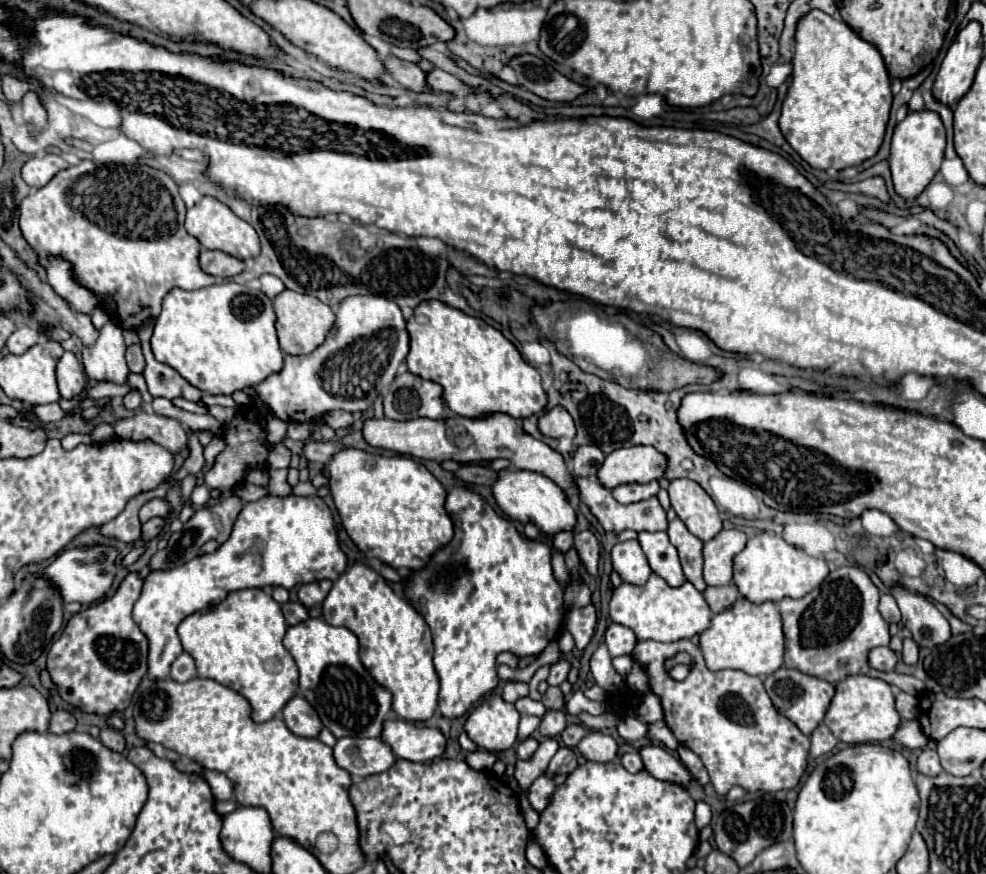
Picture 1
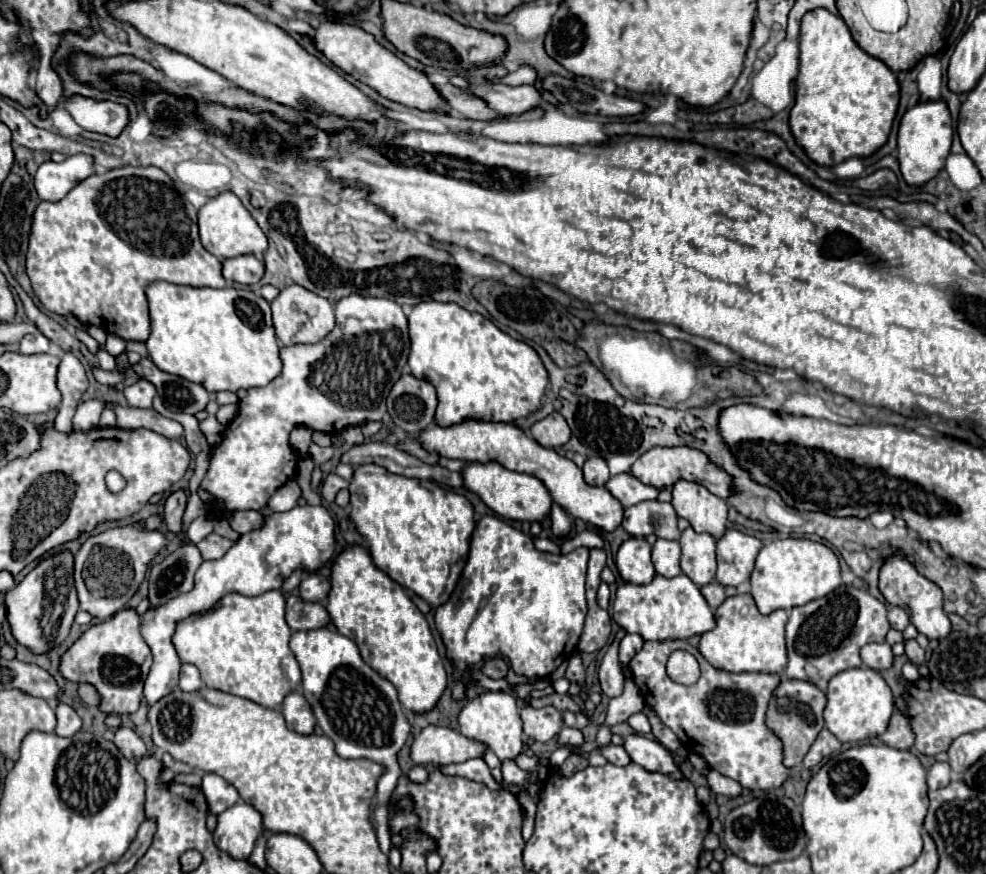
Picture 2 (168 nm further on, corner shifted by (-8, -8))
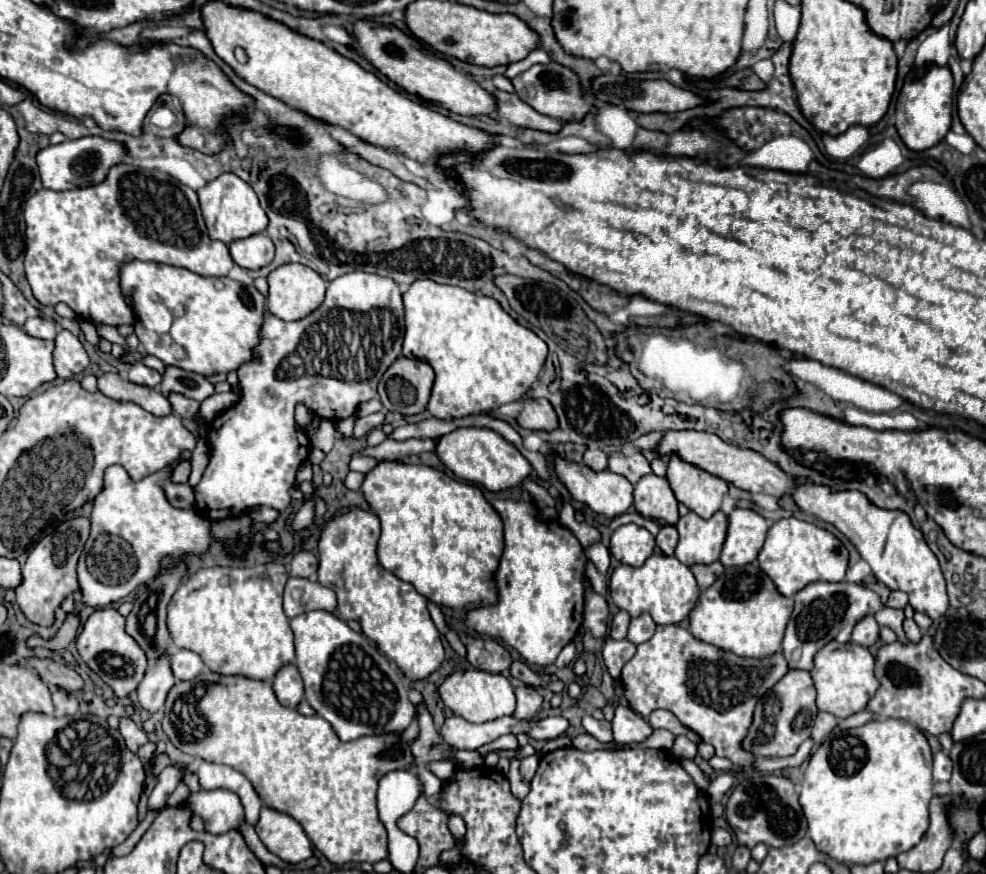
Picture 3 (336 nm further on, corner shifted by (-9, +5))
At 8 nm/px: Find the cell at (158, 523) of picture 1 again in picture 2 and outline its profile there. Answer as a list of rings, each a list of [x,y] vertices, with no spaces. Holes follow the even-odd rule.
[[[175,490],[165,498],[165,522],[167,530],[179,534],[181,532],[181,518],[187,506],[187,496],[183,490]]]

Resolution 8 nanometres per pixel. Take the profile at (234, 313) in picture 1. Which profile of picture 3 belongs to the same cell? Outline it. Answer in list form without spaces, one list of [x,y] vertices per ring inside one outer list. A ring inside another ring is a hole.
[[[146,261],[124,263],[120,277],[122,291],[128,297],[128,303],[136,315],[134,333],[138,335],[148,355],[158,357],[166,365],[174,365],[206,377],[216,373],[230,373],[246,361],[254,361],[254,349],[258,347],[266,313],[266,297],[258,293],[254,285],[244,285],[230,277],[202,277],[188,269]]]

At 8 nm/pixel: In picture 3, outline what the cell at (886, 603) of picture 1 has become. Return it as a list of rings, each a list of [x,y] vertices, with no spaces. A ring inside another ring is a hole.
[[[892,591],[886,605],[892,609],[904,609],[908,605],[908,595],[904,591]]]

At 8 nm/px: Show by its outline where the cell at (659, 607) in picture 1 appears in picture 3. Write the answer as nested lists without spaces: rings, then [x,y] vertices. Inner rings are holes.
[[[652,555],[642,567],[618,565],[610,577],[610,595],[612,601],[630,613],[630,617],[638,617],[642,613],[650,613],[658,625],[680,623],[690,615],[690,609],[698,603],[700,587],[684,563],[676,557]]]

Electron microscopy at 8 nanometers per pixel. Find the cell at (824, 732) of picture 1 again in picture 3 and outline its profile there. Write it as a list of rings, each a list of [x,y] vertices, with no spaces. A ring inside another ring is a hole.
[[[818,713],[814,727],[812,727],[812,739],[822,741],[834,727],[836,727],[836,717],[832,713]]]

